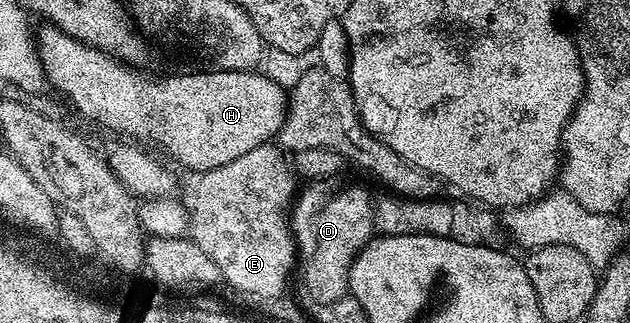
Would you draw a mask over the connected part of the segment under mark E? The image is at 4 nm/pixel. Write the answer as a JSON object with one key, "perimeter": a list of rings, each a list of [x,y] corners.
{"perimeter":[[[265,144],[254,148],[250,152],[246,152],[246,156],[238,156],[238,160],[230,160],[230,164],[222,164],[222,168],[203,171],[203,173],[199,175],[199,178],[200,183],[196,186],[196,203],[190,206],[190,237],[192,241],[200,245],[202,252],[206,252],[206,256],[210,256],[210,260],[214,260],[214,264],[218,264],[221,279],[223,279],[225,283],[228,281],[241,295],[246,296],[250,290],[283,295],[285,291],[289,289],[287,288],[288,277],[291,276],[292,270],[294,274],[294,267],[298,262],[296,244],[292,237],[292,228],[290,225],[290,211],[294,205],[294,199],[298,194],[298,185],[296,186],[296,182],[298,183],[298,175],[296,171],[292,169],[285,151],[281,150],[279,145]]]}

